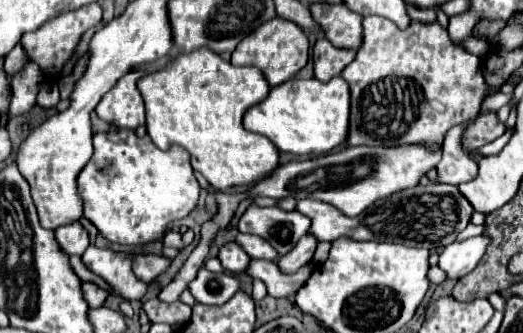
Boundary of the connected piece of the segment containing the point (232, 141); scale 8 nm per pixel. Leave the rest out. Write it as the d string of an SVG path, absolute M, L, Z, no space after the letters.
M199 48L189 54L177 54L173 62L161 72L153 72L139 80L141 96L147 110L147 134L161 148L169 150L171 146L181 146L191 154L193 168L203 174L203 178L215 190L229 190L235 186L249 186L263 178L269 178L273 170L279 168L279 150L271 140L261 134L251 134L243 128L245 112L261 104L269 96L269 84L253 66L233 66L225 62L219 54Z

